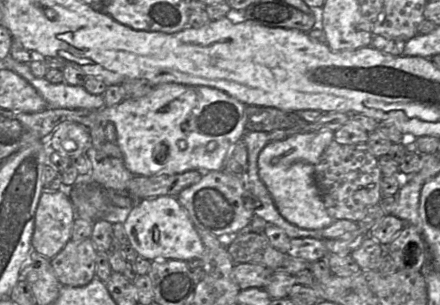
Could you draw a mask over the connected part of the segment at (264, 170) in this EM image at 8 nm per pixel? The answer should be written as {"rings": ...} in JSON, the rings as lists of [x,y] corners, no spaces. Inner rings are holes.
{"rings":[[[331,130],[300,133],[269,142],[260,152],[258,172],[280,214],[290,223],[304,229],[322,229],[335,220],[329,215],[315,181],[320,156],[333,141]]]}

